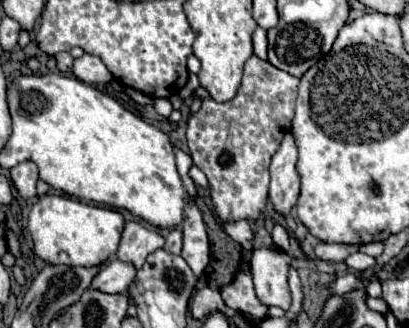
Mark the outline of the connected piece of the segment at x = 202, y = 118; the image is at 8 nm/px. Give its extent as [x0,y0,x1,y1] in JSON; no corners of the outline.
[187,55,299,223]

